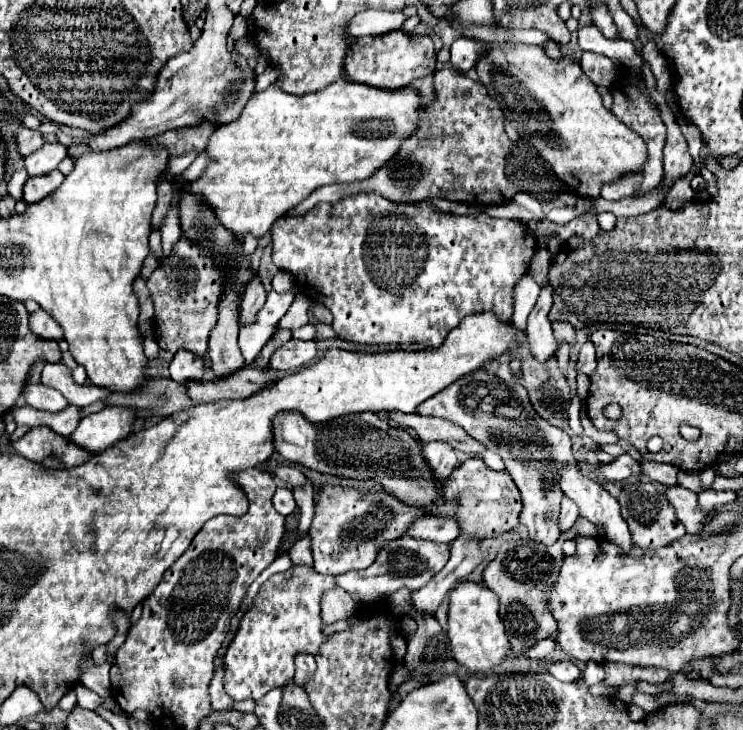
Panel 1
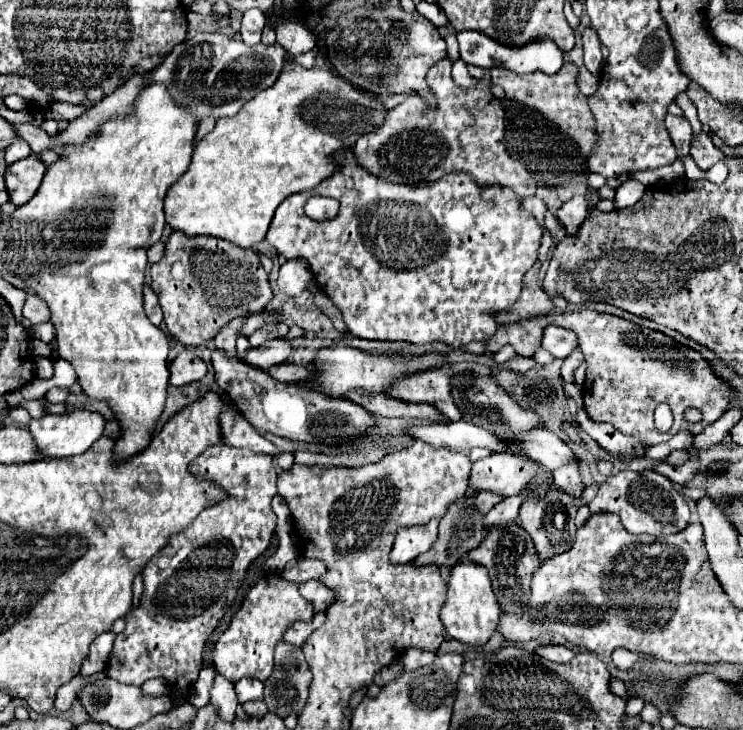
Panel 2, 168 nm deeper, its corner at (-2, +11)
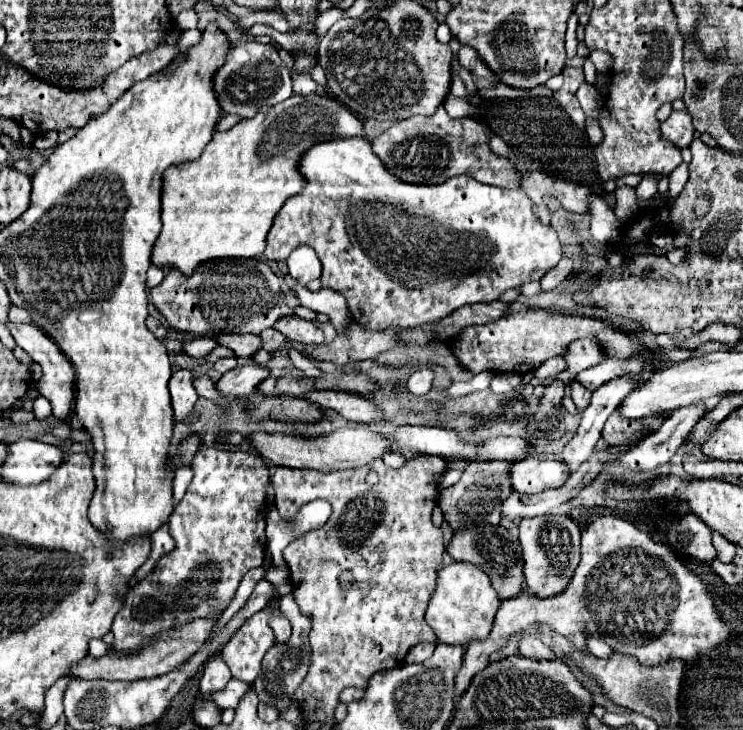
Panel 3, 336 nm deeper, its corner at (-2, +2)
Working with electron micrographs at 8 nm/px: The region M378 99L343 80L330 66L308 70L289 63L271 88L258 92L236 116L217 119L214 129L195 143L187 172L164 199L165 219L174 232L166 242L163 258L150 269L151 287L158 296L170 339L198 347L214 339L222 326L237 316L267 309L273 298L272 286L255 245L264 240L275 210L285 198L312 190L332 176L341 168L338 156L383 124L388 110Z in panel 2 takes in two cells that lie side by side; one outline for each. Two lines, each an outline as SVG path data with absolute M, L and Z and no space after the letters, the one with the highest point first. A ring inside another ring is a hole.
M300 64L285 65L271 88L258 92L236 116L217 119L214 129L195 143L187 172L174 182L164 199L167 224L187 236L216 236L240 248L254 248L264 240L275 210L285 198L312 190L332 176L341 168L338 156L383 124L388 110L378 99L343 80L330 66L308 70Z
M172 232L166 242L163 258L152 264L150 269L151 287L158 296L168 337L181 345L198 347L214 339L222 326L237 316L267 309L273 298L272 286L269 285L269 275L262 268L256 251L254 248L240 248L216 236L187 236L184 232Z

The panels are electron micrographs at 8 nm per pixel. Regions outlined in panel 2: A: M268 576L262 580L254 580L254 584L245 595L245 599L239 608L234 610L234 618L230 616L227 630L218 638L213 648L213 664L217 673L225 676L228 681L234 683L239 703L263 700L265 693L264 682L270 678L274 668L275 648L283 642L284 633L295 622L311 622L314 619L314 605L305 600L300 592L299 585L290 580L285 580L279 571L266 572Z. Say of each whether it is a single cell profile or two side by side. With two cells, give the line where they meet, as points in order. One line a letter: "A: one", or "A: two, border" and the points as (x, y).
A: two, border (234, 683), (242, 677), (253, 677), (263, 683)

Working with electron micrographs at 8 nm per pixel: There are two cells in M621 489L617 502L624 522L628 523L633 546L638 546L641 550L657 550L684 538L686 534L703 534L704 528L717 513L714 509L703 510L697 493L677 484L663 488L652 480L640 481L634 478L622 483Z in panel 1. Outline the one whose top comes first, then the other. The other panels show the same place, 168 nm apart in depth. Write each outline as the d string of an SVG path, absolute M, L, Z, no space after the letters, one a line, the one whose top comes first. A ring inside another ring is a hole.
M630 479L621 485L617 502L620 504L621 514L625 523L628 523L633 546L641 550L657 550L665 547L687 534L682 522L676 516L674 507L665 496L665 488L654 481L640 481Z
M680 485L665 488L665 496L674 507L676 516L683 523L687 534L703 534L704 528L715 517L717 510L703 510L700 507L697 493Z

